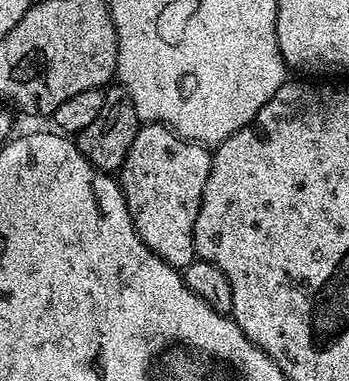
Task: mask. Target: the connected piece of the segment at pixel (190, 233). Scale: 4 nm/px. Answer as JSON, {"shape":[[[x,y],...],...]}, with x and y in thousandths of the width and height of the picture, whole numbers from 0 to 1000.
{"shape":[[[413,323],[404,325],[395,354],[384,354],[384,375],[372,381],[372,396],[338,446],[344,499],[355,507],[361,543],[372,554],[407,638],[418,638],[430,659],[441,659],[476,690],[519,711],[542,690],[564,682],[556,648],[556,575],[567,575],[579,501],[590,491],[605,436],[607,402],[587,383],[513,360],[479,328]]]}

